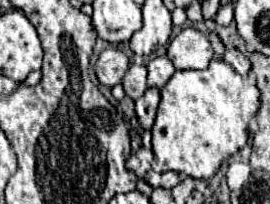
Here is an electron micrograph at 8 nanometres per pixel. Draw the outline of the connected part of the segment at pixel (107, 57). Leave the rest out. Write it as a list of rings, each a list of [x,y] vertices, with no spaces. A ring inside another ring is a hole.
[[[110,46],[110,48],[102,50],[102,54],[100,54],[94,70],[96,70],[96,76],[98,76],[100,84],[112,88],[112,86],[116,86],[116,84],[122,82],[128,66],[130,66],[128,56],[120,48]]]

